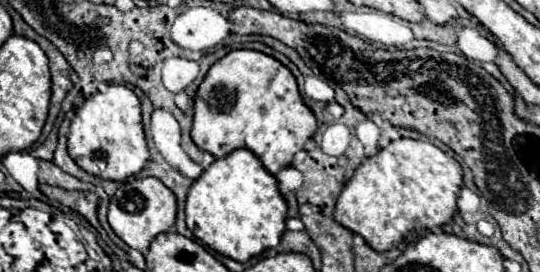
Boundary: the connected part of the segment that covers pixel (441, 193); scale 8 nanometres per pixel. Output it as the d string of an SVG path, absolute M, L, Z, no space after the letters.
M397 139L381 149L377 155L365 159L347 181L335 205L335 221L339 221L349 231L361 235L375 251L389 251L397 247L403 237L411 231L433 229L449 223L457 211L457 195L463 189L463 169L461 165L449 157L443 149L429 141L415 139Z

